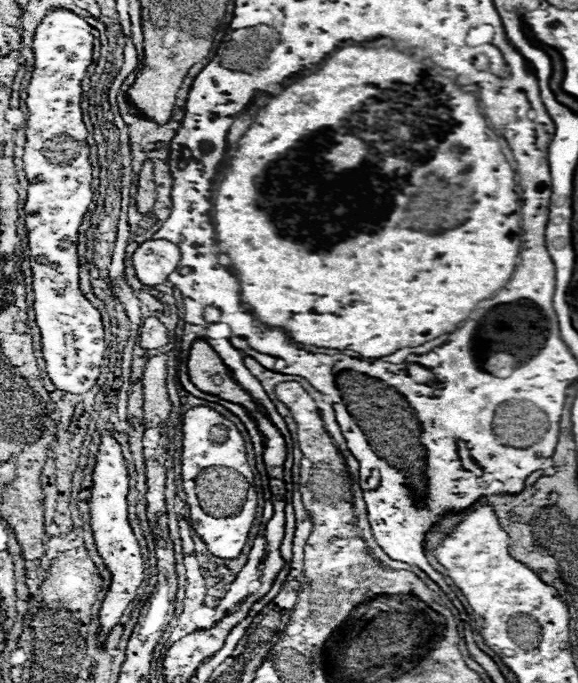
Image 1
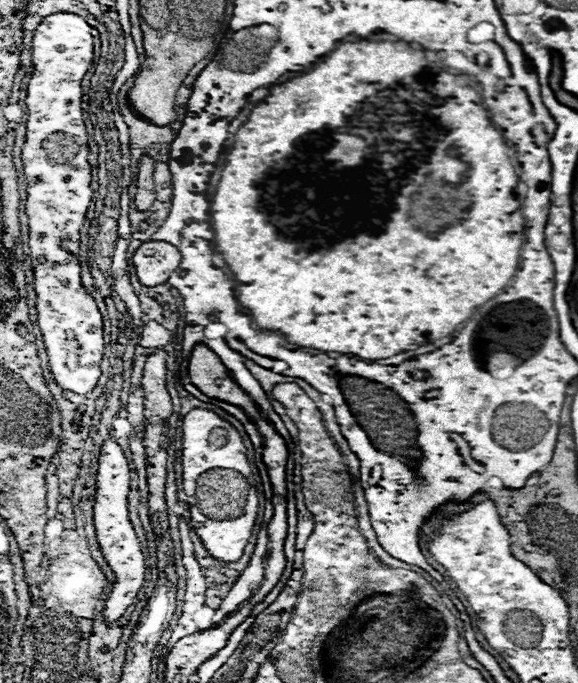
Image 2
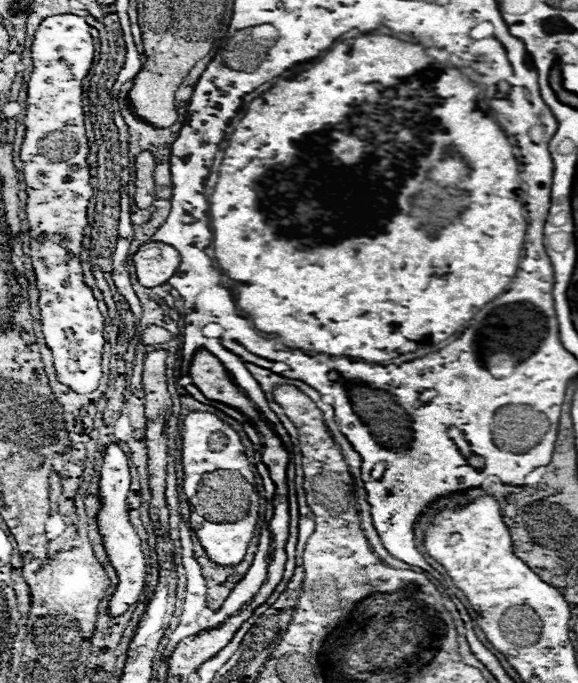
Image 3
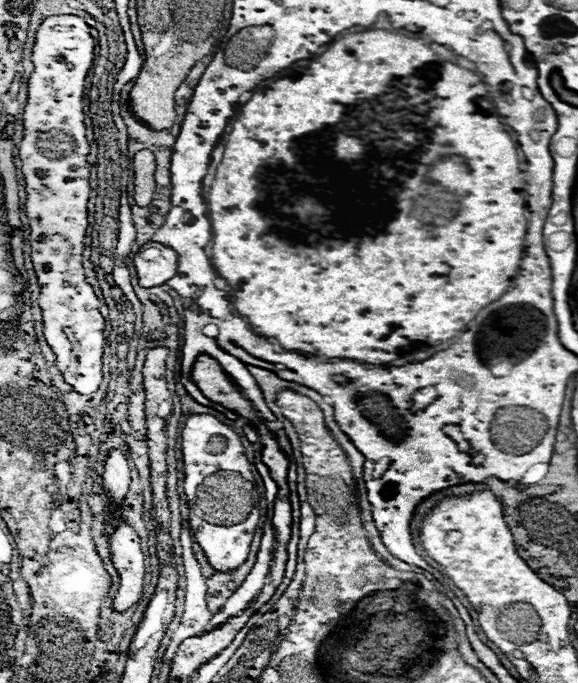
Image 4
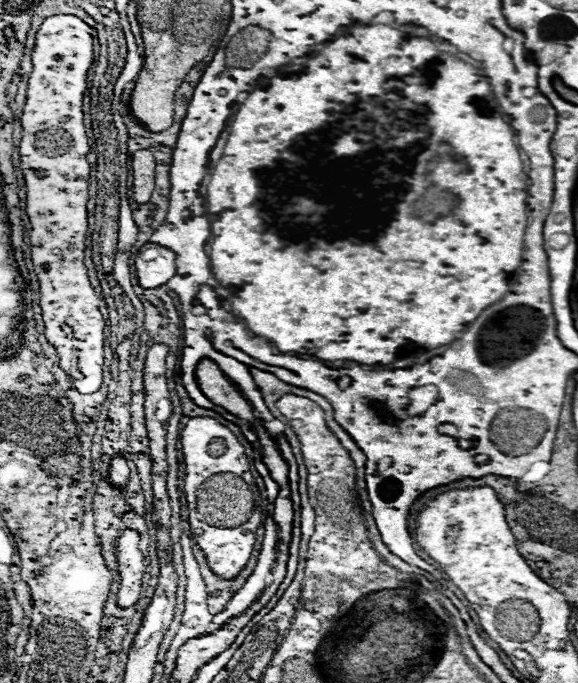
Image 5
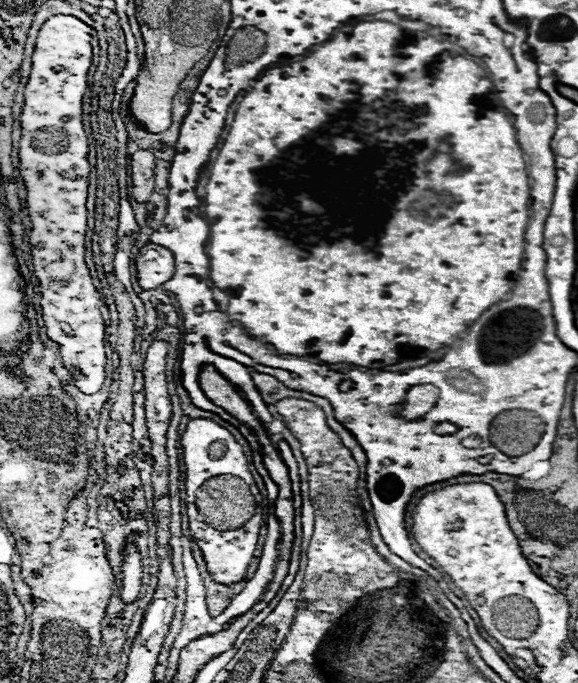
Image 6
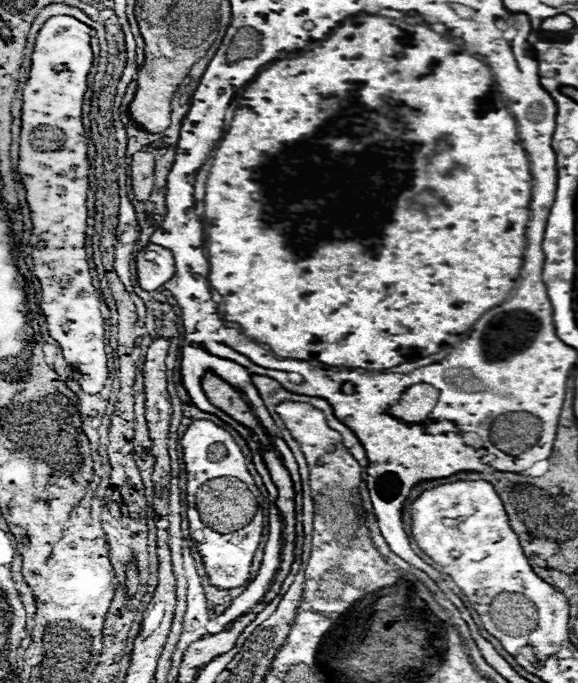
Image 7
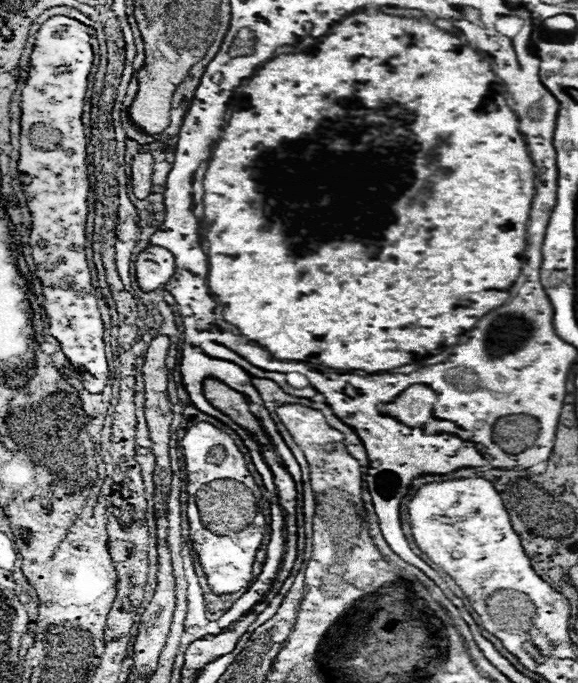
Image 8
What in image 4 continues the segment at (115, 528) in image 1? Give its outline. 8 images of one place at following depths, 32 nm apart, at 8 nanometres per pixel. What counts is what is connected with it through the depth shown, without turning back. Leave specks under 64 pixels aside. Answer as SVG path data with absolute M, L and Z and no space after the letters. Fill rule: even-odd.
M112 450L106 460L104 470L104 486L112 494L114 500L124 500L130 484L130 468L128 460L120 450ZM122 524L110 540L112 560L120 574L120 586L114 598L114 608L124 610L134 606L142 594L142 580L144 580L144 554L140 550L138 534Z

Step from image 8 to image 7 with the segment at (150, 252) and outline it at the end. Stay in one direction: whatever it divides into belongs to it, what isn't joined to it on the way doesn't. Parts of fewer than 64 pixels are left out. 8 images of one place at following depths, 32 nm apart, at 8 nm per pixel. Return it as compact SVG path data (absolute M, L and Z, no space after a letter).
M148 244L142 252L136 256L136 274L138 284L142 290L158 290L164 282L168 282L174 276L174 256L170 250Z

